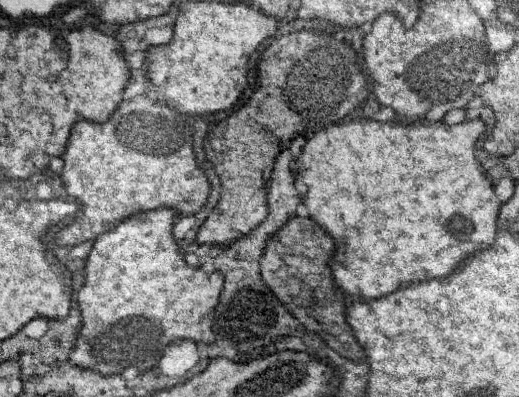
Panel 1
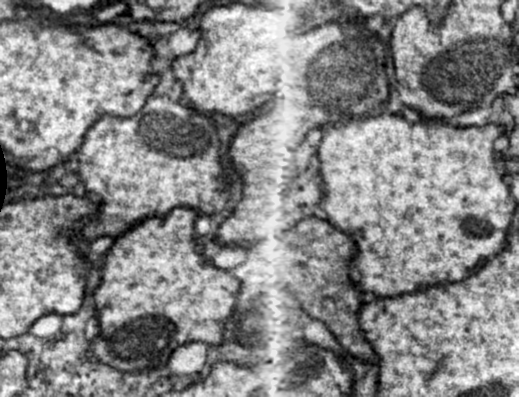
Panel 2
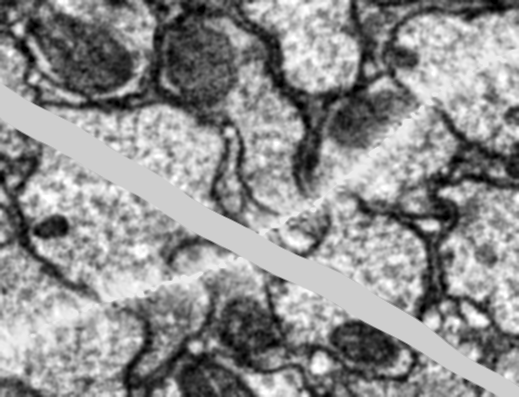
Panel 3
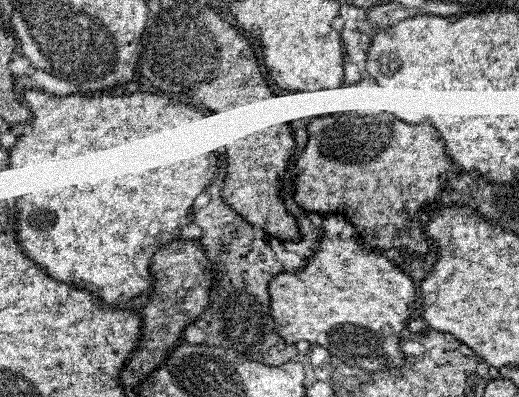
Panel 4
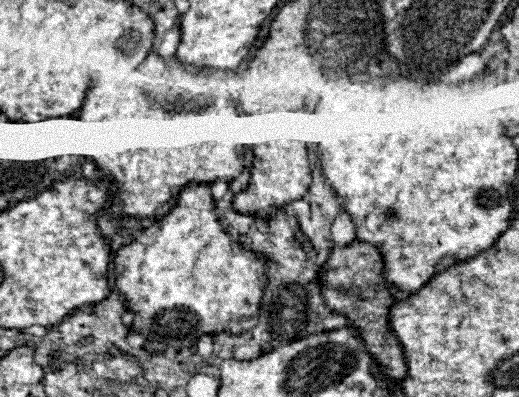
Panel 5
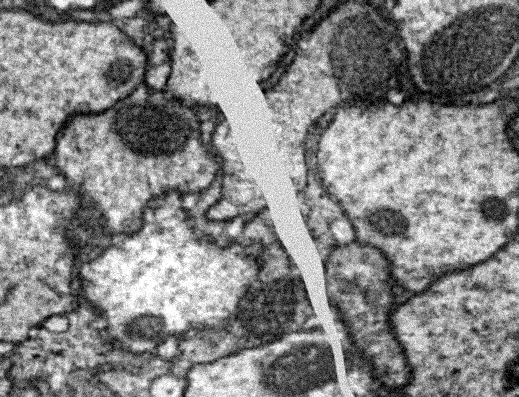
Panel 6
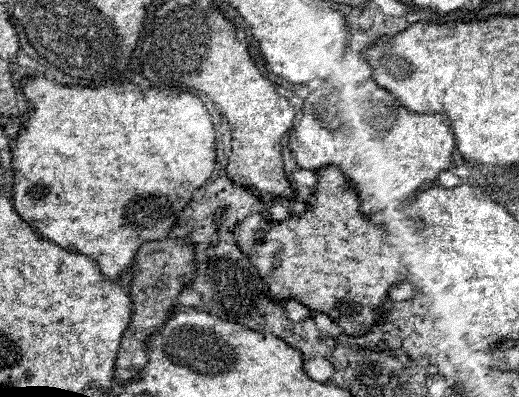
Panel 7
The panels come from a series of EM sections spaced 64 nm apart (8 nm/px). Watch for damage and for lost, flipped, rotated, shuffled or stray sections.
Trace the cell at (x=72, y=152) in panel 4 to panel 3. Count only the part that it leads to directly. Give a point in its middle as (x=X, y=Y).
(x=101, y=211)

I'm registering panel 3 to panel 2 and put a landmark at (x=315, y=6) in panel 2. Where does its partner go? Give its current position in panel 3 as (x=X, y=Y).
(x=237, y=0)

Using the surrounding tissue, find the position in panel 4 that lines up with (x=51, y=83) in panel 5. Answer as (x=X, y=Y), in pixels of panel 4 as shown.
(x=478, y=133)

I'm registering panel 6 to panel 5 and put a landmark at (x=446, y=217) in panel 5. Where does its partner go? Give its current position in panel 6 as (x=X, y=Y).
(x=447, y=229)

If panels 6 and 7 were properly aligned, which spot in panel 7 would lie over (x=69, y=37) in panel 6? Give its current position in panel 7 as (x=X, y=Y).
(x=458, y=42)

